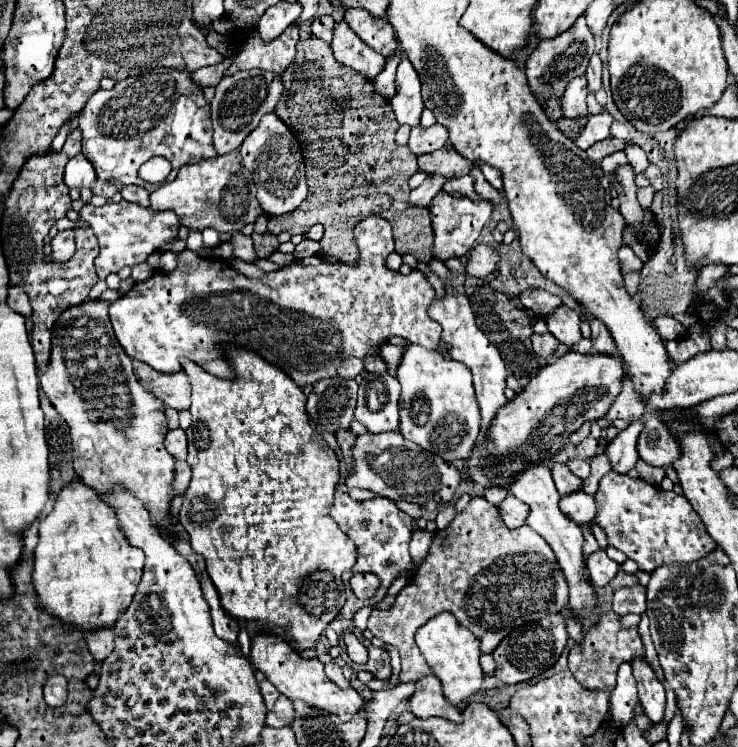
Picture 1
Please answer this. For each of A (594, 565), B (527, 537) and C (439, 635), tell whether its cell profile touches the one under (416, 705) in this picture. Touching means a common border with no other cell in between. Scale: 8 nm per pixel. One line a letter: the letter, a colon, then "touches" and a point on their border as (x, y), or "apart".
A: apart
B: touches (422, 677)
C: touches (442, 691)

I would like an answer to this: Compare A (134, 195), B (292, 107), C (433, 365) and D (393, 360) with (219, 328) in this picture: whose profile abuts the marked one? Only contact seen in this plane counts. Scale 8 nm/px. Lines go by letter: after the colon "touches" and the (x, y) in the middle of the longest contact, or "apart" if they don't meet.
A: apart
B: touches (384, 219)
C: touches (425, 347)
D: touches (380, 348)

